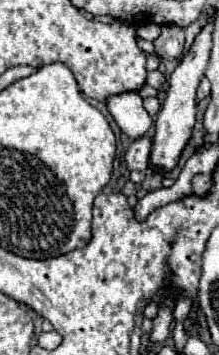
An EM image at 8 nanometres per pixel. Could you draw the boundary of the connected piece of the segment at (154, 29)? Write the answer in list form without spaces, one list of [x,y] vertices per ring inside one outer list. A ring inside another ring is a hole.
[[[143,23],[137,27],[137,35],[145,41],[155,41],[161,33],[161,27],[157,23]]]

